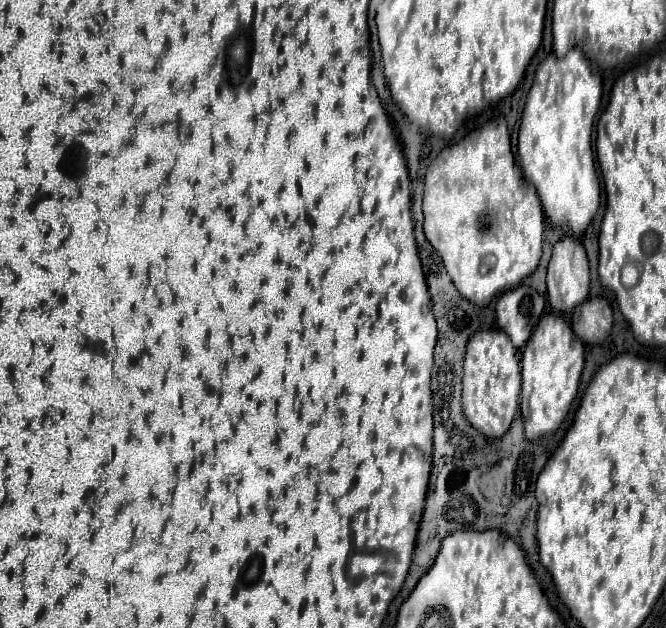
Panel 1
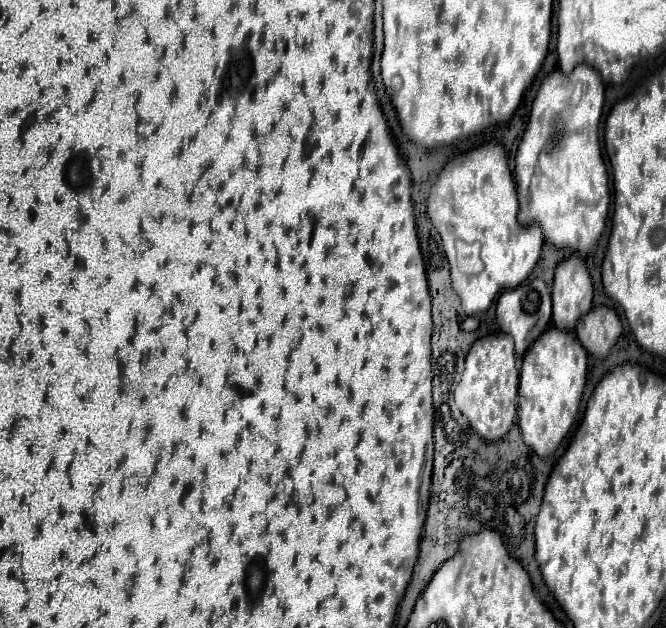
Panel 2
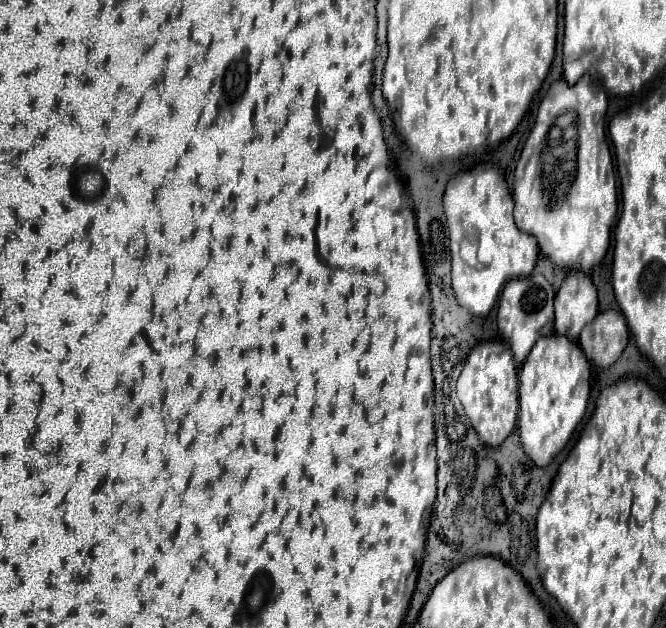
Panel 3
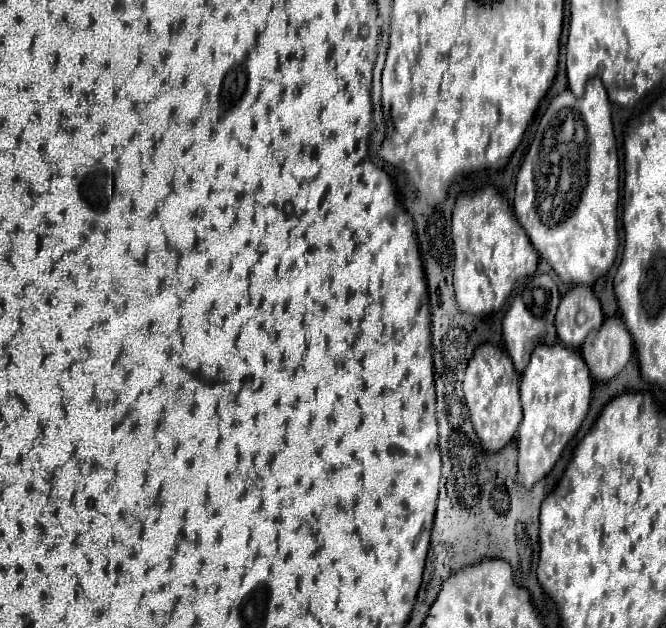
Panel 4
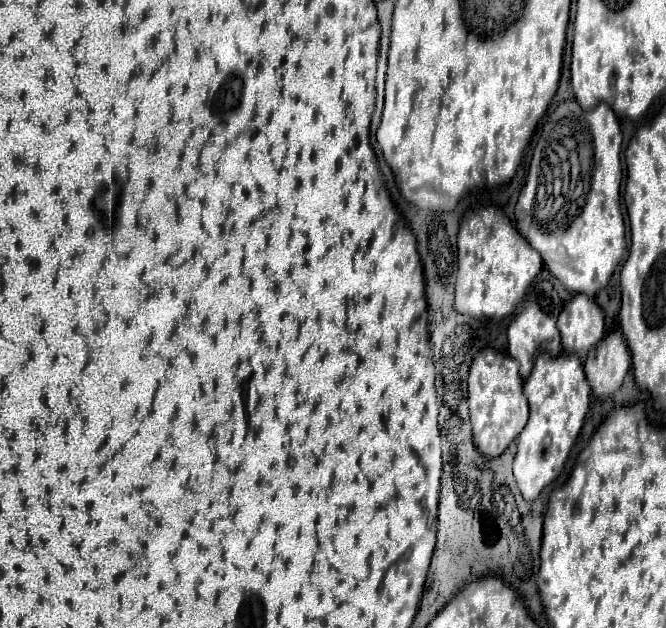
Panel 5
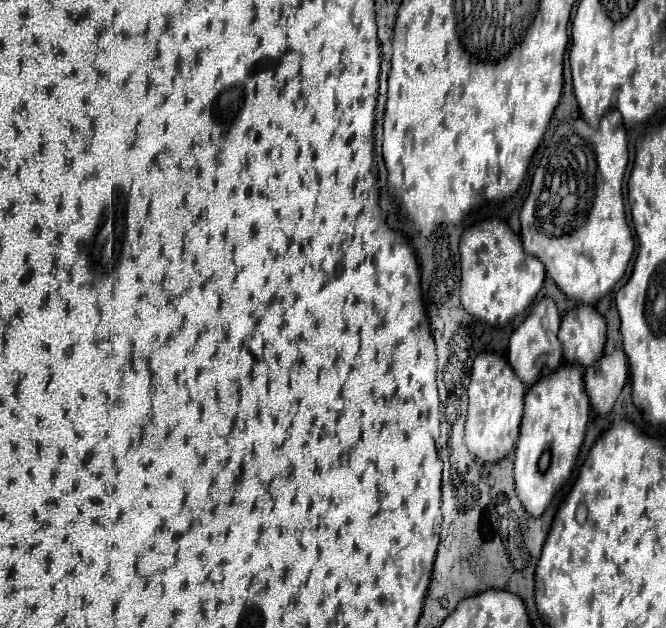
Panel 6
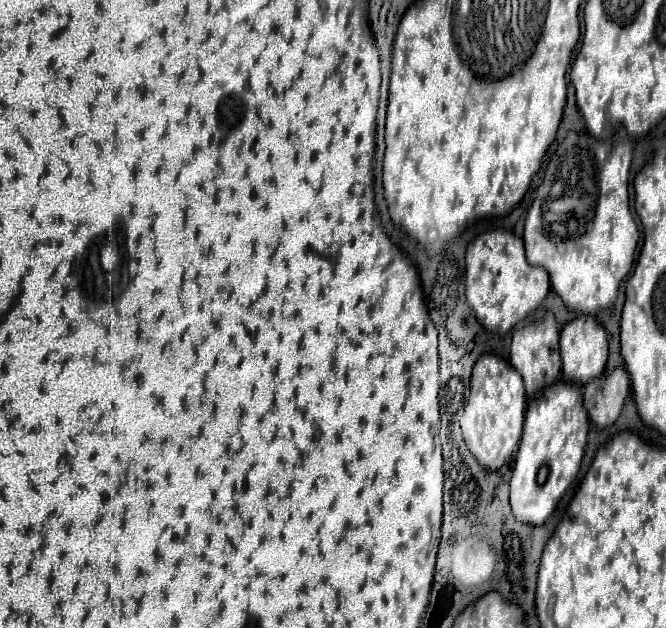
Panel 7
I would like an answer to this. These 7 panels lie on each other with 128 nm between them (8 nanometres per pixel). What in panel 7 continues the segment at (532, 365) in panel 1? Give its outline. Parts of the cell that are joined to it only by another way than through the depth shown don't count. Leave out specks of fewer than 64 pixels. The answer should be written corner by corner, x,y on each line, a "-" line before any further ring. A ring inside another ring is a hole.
558,380
556,384
544,388
538,400
528,402
522,442
516,454
512,478
510,478
510,504
518,520
540,526
554,512
558,500
564,496
572,480
578,476
586,436
588,436
588,412
584,412
582,390
578,384
-
546,464
550,468
544,486
536,484
538,468

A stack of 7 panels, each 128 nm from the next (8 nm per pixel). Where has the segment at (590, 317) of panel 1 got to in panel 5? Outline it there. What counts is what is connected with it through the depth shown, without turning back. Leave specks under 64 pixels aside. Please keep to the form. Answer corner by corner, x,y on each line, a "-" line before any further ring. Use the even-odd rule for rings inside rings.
612,330
588,352
588,358
584,362
584,372
588,378
588,384
598,398
606,398
614,394
630,370
630,352
626,346
626,340
620,330

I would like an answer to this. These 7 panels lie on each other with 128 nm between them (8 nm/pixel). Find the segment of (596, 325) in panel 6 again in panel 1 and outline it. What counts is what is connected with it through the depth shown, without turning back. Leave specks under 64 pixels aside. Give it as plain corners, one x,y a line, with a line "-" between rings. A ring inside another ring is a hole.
568,232
554,244
552,250
552,258
548,264
548,302
552,306
554,312
570,316
574,306
582,304
588,298
588,288
590,288
590,278
588,278
588,258
586,258
586,250
582,246
580,240
576,240
576,236
568,236

